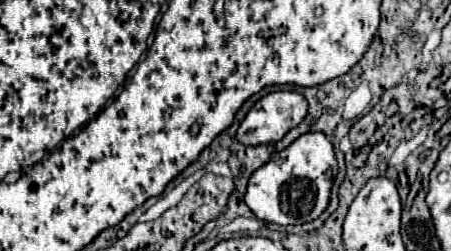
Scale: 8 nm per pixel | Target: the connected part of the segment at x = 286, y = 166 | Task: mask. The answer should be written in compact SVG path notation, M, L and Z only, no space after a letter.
M309 131L305 135L299 135L299 139L295 139L283 151L271 155L271 159L251 175L243 199L247 207L263 221L277 225L309 223L317 219L329 203L329 171L337 171L333 145L323 133Z

